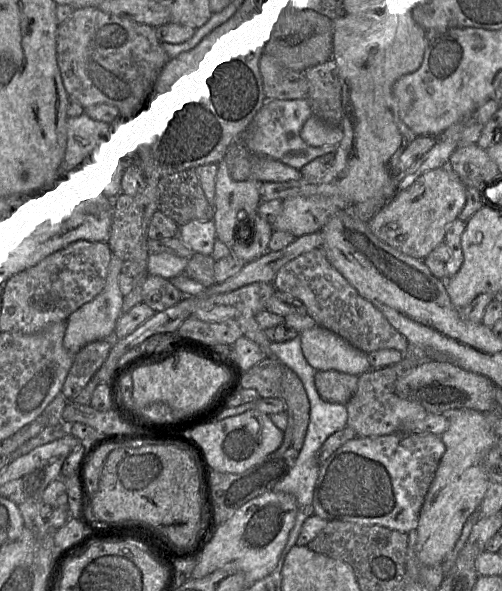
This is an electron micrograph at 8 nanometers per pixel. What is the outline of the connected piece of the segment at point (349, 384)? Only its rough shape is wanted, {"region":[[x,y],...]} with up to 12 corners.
{"region":[[316,372],[322,399],[346,405],[357,390],[357,375]]}

